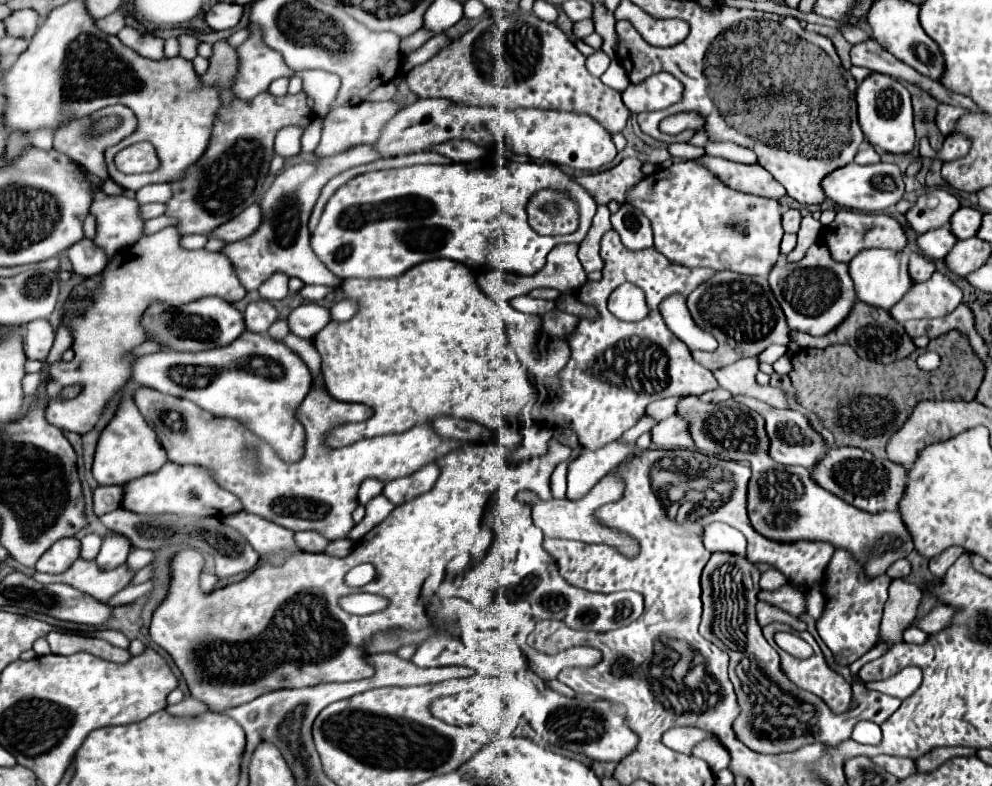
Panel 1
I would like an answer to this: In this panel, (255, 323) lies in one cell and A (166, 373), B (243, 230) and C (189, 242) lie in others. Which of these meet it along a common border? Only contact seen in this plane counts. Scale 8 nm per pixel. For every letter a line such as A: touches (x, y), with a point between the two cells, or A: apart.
A: touches (255, 331)
B: apart
C: apart

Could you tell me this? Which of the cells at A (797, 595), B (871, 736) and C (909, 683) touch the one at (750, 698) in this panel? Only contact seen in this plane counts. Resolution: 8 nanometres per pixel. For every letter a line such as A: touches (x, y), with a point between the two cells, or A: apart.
A: touches (770, 590)
B: touches (861, 721)
C: touches (884, 693)

